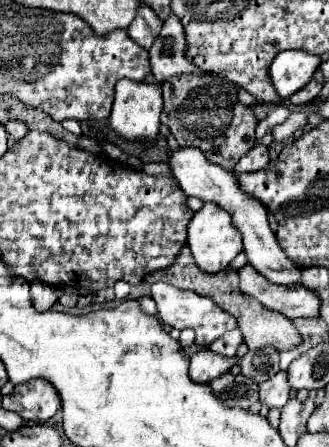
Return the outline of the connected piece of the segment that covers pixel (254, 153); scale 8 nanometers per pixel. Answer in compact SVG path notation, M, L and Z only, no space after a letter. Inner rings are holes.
M258 143L254 145L236 165L236 173L250 173L250 171L260 171L264 167L268 167L270 157L268 157L268 149L266 145Z

